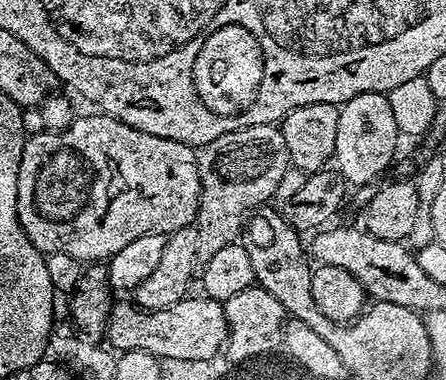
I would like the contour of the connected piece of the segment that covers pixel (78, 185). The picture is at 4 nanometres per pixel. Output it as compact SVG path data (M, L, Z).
M90 112L75 117L74 123L63 130L42 130L38 134L31 133L27 137L22 155L20 156L20 168L18 169L18 219L22 230L32 240L32 244L44 256L64 252L64 256L77 258L83 264L98 264L103 260L114 257L120 248L132 244L139 236L145 234L171 235L174 231L191 225L198 217L198 201L200 200L200 172L198 171L198 155L195 147L185 146L176 140L168 140L160 136L152 136L148 132L140 132L132 128L127 122L121 122L119 118L113 118L111 114Z

